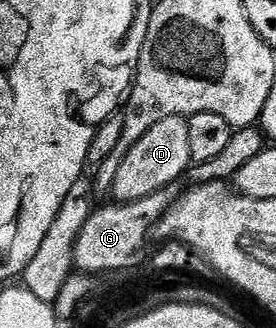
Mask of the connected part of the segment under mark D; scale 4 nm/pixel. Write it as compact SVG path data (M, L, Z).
M168 117L163 123L155 123L123 159L111 188L118 202L137 201L137 193L151 195L160 189L168 189L191 169L191 147L187 140L187 120L184 117Z

